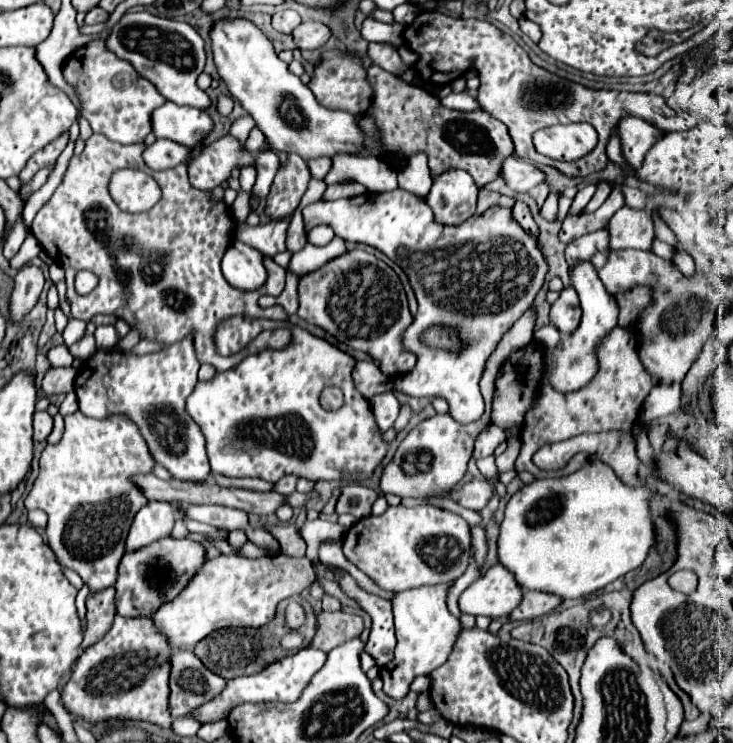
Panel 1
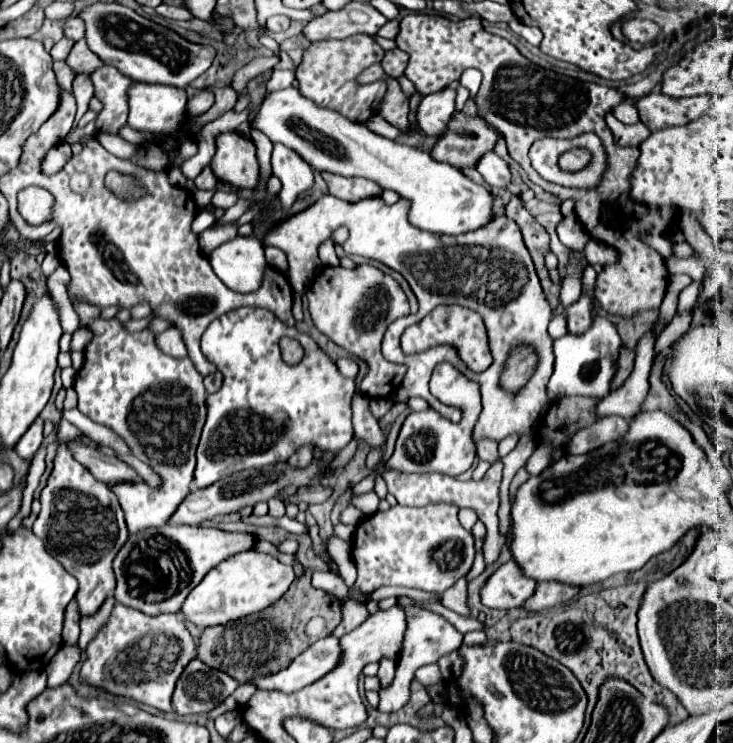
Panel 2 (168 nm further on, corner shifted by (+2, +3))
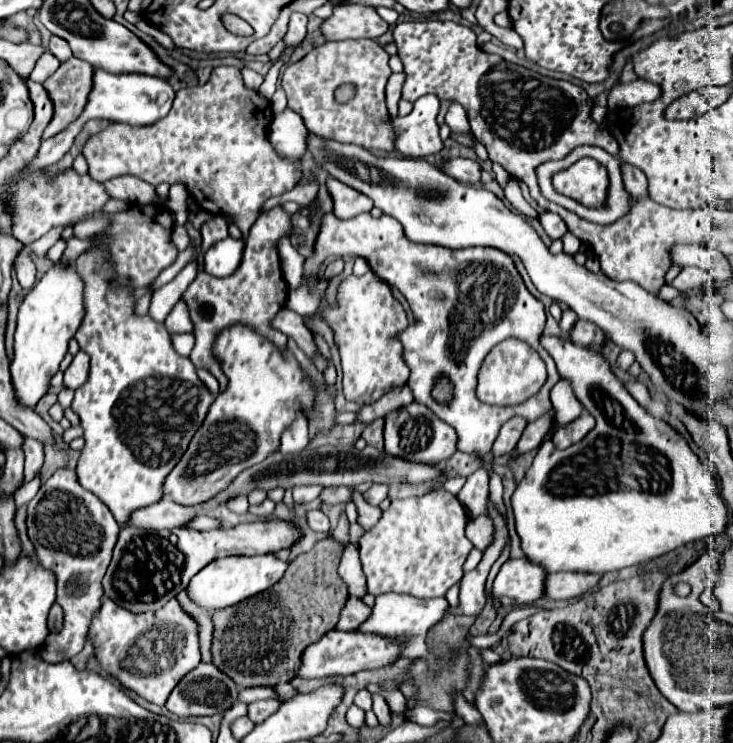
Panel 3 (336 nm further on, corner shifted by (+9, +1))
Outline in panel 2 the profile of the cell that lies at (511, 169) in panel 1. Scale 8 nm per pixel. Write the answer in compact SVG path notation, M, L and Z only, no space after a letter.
M488 152L488 156L482 156L480 158L480 164L476 166L476 170L484 176L484 180L492 188L506 188L512 182L510 166L506 164L506 160L502 160L494 152Z

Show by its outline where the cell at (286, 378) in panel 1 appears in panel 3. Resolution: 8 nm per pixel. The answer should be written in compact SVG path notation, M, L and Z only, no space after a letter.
M233 326L233 330L225 330L225 334L217 338L217 356L221 360L221 368L225 370L225 376L229 378L229 386L221 396L217 396L205 422L193 436L187 452L181 456L177 466L167 474L163 482L163 498L171 498L175 504L181 506L197 506L215 498L245 468L263 462L279 446L281 432L295 418L295 412L301 410L303 414L309 414L315 398L315 392L309 386L305 372L299 368L291 352L287 352L283 358L281 354L277 354L277 348L271 346L271 342L265 342L265 338L253 334L253 330L245 326Z

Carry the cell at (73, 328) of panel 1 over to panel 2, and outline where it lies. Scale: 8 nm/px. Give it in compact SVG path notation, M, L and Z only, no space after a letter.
M78 326L78 330L72 334L72 342L70 342L70 350L74 352L74 350L84 350L86 348L86 344L92 340L92 330L90 328L86 328L86 326Z

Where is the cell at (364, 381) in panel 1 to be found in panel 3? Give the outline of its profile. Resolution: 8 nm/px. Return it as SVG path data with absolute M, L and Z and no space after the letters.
M283 308L283 310L277 314L277 318L273 318L271 328L283 332L285 336L291 336L291 338L297 342L297 346L315 362L317 370L321 370L321 372L325 370L325 358L323 358L321 354L317 354L317 348L315 348L315 342L313 342L313 338L311 338L311 332L305 328L303 318L301 318L299 314Z

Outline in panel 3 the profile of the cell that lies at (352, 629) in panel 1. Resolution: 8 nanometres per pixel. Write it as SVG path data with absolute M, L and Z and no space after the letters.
M349 598L345 608L341 610L341 620L337 624L339 630L355 630L371 616L371 608L363 604L359 598Z

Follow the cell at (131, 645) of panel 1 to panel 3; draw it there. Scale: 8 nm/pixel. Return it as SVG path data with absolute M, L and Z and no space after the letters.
M177 596L161 610L141 614L133 614L105 598L101 610L93 618L89 636L95 642L95 656L103 668L117 676L125 688L159 706L167 702L177 682L201 662L197 622L181 608Z

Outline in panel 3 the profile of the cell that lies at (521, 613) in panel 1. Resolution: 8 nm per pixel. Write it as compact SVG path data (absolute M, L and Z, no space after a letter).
M553 572L547 576L547 590L545 596L553 600L569 600L585 594L597 582L601 574L583 574L583 572Z

